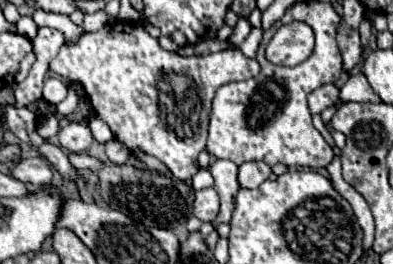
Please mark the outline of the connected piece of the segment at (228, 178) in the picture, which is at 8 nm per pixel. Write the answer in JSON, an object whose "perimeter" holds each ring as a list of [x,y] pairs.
{"perimeter":[[[218,159],[210,167],[210,173],[214,177],[214,189],[220,197],[220,213],[216,217],[218,223],[230,223],[232,211],[234,211],[234,195],[238,193],[238,167],[232,161]]]}

